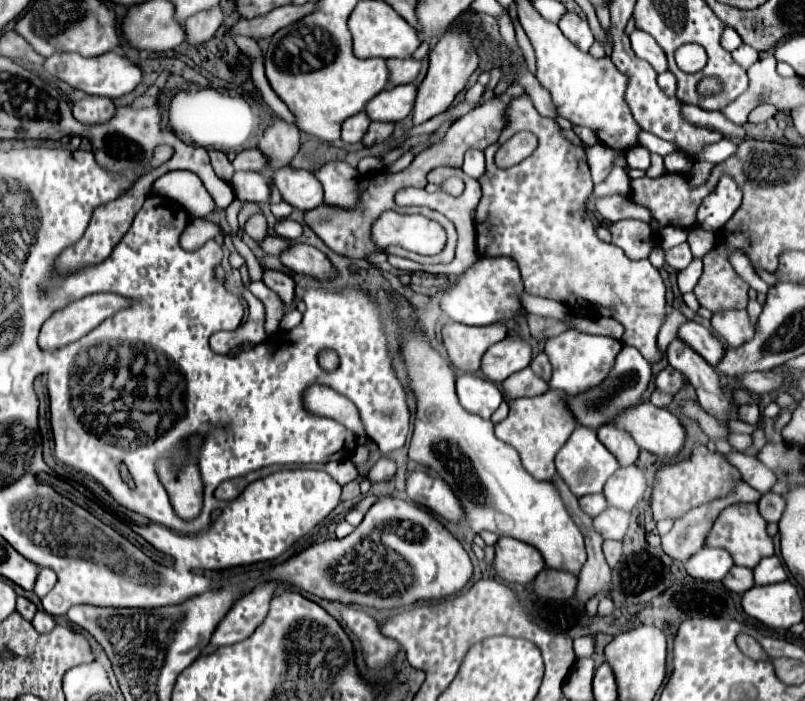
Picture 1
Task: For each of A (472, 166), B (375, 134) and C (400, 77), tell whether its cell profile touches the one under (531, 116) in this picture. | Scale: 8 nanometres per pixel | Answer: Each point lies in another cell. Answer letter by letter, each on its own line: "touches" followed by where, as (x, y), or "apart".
A: touches (485, 165)
B: apart
C: apart

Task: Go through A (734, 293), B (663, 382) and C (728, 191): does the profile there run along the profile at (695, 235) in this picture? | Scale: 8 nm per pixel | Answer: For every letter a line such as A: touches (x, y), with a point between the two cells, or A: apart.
A: touches (708, 251)
B: apart
C: touches (706, 230)

